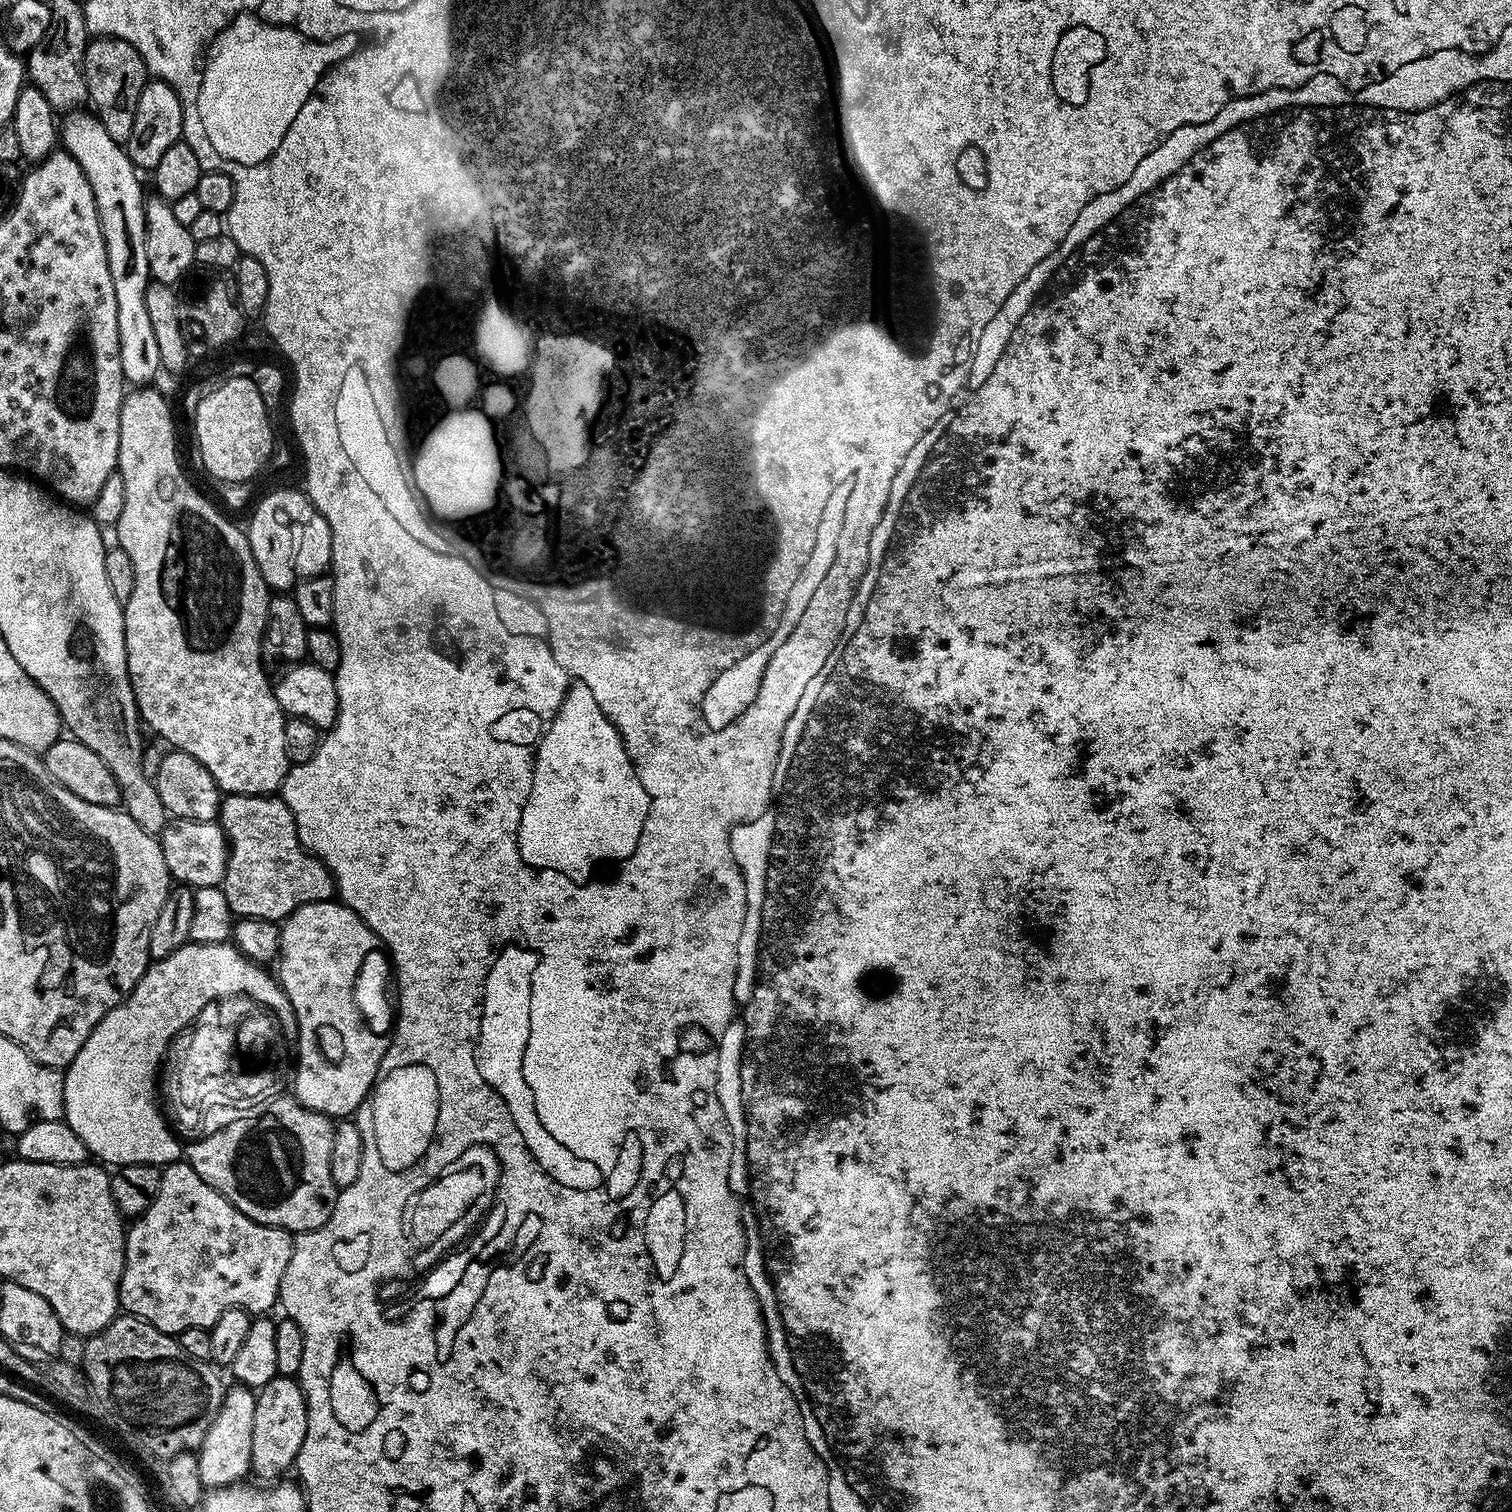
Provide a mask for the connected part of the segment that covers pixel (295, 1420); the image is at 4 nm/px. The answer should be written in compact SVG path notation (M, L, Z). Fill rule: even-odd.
M275 1376L256 1392L254 1406L254 1434L250 1441L250 1472L257 1481L276 1482L284 1472L295 1465L306 1438L308 1407L299 1379L291 1376Z

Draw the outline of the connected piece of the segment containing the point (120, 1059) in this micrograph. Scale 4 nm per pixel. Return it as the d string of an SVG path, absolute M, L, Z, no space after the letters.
M189 942L174 950L174 954L149 963L132 993L94 1026L90 1038L86 1038L82 1050L64 1072L64 1119L93 1157L101 1156L96 1158L108 1166L167 1166L181 1159L182 1144L172 1144L172 1136L164 1132L164 1124L156 1120L156 1108L152 1108L152 1067L156 1056L204 1000L224 996L224 992L260 987L284 1013L289 1013L290 998L286 998L279 979L268 970L242 955L232 942Z

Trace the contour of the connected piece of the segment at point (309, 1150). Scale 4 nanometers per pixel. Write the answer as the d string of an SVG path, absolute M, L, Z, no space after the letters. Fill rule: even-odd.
M281 1094L263 1110L229 1119L228 1124L201 1135L192 1145L187 1145L186 1162L218 1194L222 1194L242 1214L254 1222L285 1228L299 1234L320 1228L330 1218L336 1205L338 1189L330 1178L330 1149L334 1147L334 1120L320 1112L302 1106L295 1095Z

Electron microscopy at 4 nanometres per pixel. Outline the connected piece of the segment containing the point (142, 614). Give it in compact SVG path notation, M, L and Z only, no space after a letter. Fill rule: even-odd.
M140 386L135 390L129 391L122 402L122 410L118 418L118 462L116 467L122 478L122 486L126 486L126 502L122 505L122 514L116 523L118 530L118 538L120 539L120 548L126 550L126 554L130 554L130 562L134 562L134 594L130 594L128 600L123 601L124 606L124 637L126 638L126 662L128 663L128 677L133 686L133 694L136 699L137 710L141 721L146 725L147 731L157 732L162 739L168 743L177 752L185 752L190 754L190 758L198 758L198 762L202 762L202 766L206 766L206 770L210 770L210 774L214 778L214 782L220 787L221 793L233 796L234 794L254 794L255 796L267 796L276 794L280 791L280 785L283 784L286 774L290 767L290 761L286 754L286 730L284 729L285 715L284 711L278 706L278 698L276 697L276 689L273 681L268 681L268 676L264 673L266 667L265 661L260 655L260 643L264 640L264 628L268 624L268 598L270 589L268 584L262 578L262 574L258 570L258 566L254 562L254 554L248 545L248 538L243 527L240 528L236 524L231 524L194 485L188 481L188 476L184 473L184 468L180 465L180 460L176 457L176 424L172 421L172 408L168 405L168 400L160 392L155 392L155 387Z

